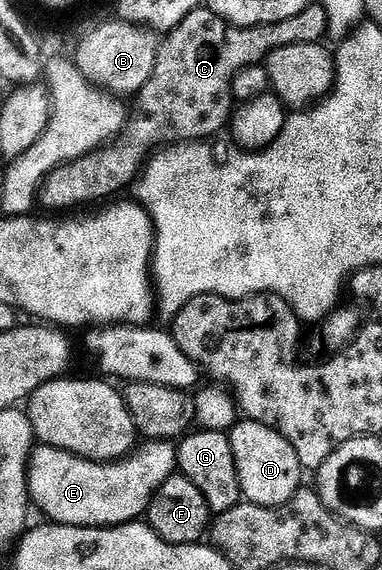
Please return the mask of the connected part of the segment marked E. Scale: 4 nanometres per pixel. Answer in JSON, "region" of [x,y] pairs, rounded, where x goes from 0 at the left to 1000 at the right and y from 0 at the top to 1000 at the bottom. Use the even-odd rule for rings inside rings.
{"region":[[[385,774],[366,779],[319,809],[272,812],[228,809],[168,788],[144,788],[110,777],[84,786],[71,807],[71,861],[94,895],[115,900],[126,916],[147,921],[188,921],[215,928],[285,928],[327,921],[372,909],[382,902],[390,875],[442,842],[463,823],[463,788],[445,774]]]}

